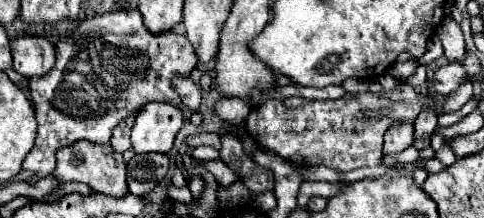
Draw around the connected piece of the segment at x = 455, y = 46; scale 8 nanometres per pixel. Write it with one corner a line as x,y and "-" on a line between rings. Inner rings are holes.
445,18
443,24
437,28
437,36
443,42
445,56
449,60
463,60
465,58
465,42
463,42
463,32
459,24
451,18
-
463,52
463,54
461,54

